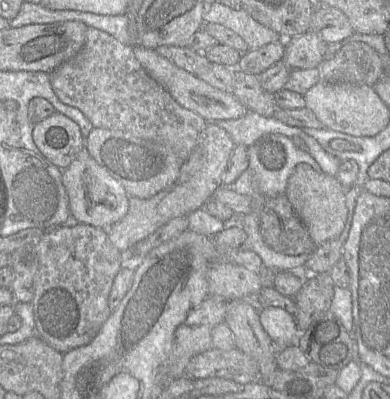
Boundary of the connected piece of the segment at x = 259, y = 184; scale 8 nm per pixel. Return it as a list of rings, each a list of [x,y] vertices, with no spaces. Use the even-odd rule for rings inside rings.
[[[267,134],[248,147],[248,169],[252,173],[255,192],[262,198],[276,197],[285,194],[287,183],[297,164],[305,163],[315,171],[323,172],[309,152],[298,149],[293,140],[282,134]]]

